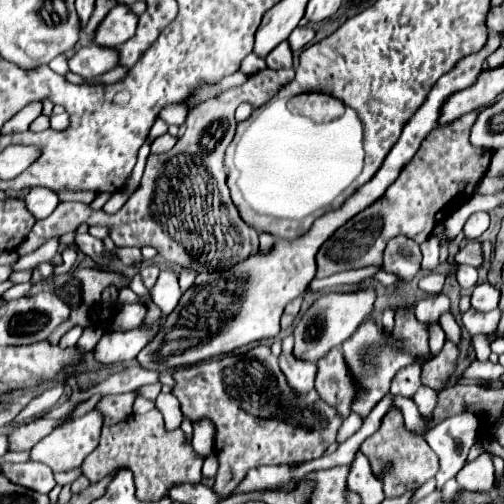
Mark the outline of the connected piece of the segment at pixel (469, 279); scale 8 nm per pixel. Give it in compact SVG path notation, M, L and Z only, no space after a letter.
M462 264L462 266L458 266L458 270L456 270L456 280L458 280L458 284L460 284L462 288L472 288L472 286L476 286L476 282L478 282L478 270L476 270L474 266Z

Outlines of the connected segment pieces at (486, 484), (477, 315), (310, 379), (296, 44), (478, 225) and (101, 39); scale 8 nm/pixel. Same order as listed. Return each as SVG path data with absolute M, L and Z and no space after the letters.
M482 452L478 458L468 462L460 474L458 474L458 484L468 490L468 492L478 492L478 494L490 494L492 492L492 482L494 482L494 464L492 464L490 452Z
M470 308L464 316L462 316L462 322L464 322L464 328L476 336L476 334L486 334L486 332L494 332L497 329L498 323L501 318L501 312L498 308L482 314L474 308Z
M290 354L290 356L280 356L280 370L284 372L288 386L292 386L296 394L308 394L308 390L314 388L316 364L300 362Z
M302 26L302 28L296 28L296 30L290 34L288 42L290 42L292 50L296 52L296 50L302 50L302 48L314 38L314 34L316 34L316 32L314 32L310 26Z
M476 212L476 214L472 214L468 218L468 222L464 226L464 236L468 240L476 240L476 238L480 238L486 232L488 224L490 224L490 216L486 212Z
M118 4L116 8L112 8L108 12L108 16L100 22L96 34L94 34L94 42L98 46L120 46L124 44L128 38L134 36L136 32L136 24L138 24L138 16L132 14L132 10L128 6Z

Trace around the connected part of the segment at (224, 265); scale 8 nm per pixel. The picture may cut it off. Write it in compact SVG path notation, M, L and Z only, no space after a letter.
M266 68L248 76L242 86L230 88L220 96L192 108L186 120L186 130L176 146L170 152L148 156L142 184L116 214L90 210L82 202L60 202L48 218L34 224L28 238L18 246L18 254L30 254L50 238L74 232L82 222L86 222L88 226L108 226L108 236L116 242L116 246L152 246L166 262L180 264L194 270L196 274L224 272L228 270L228 266L244 262L244 258L250 258L258 250L258 232L244 224L230 200L226 186L226 168L222 162L224 150L232 142L236 132L234 112L238 104L250 102L254 108L258 108L266 104L292 78L294 68Z

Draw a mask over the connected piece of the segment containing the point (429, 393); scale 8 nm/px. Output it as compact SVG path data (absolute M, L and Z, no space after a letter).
M421 385L414 395L413 400L416 402L419 413L423 418L428 420L428 418L432 417L432 412L437 402L437 393L433 389Z

